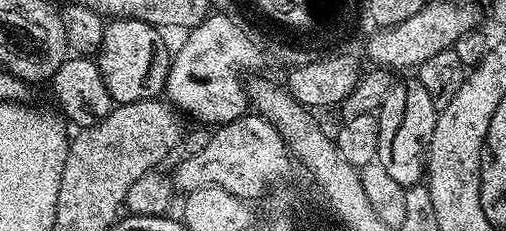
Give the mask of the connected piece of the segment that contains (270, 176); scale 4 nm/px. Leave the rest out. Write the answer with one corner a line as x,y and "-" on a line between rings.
246,114
218,125
212,132
197,153
187,157
178,166
175,175
178,189
188,190
204,184
214,184
235,194
240,200
254,202
260,196
261,199
268,197
270,189
285,182
290,175
291,154
288,145
277,128
265,117

